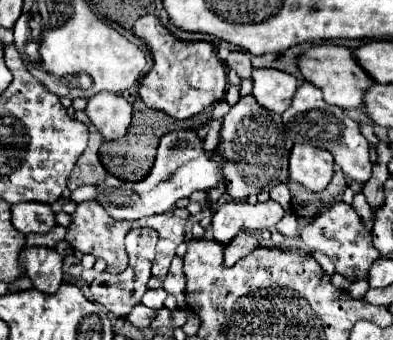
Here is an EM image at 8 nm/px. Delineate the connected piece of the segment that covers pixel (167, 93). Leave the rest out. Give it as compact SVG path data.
M141 16L133 32L149 46L153 56L153 68L143 76L139 86L139 96L149 108L163 110L177 120L185 120L199 114L211 102L219 102L227 88L227 66L217 58L217 50L211 42L197 40L185 42L175 38L157 16Z

